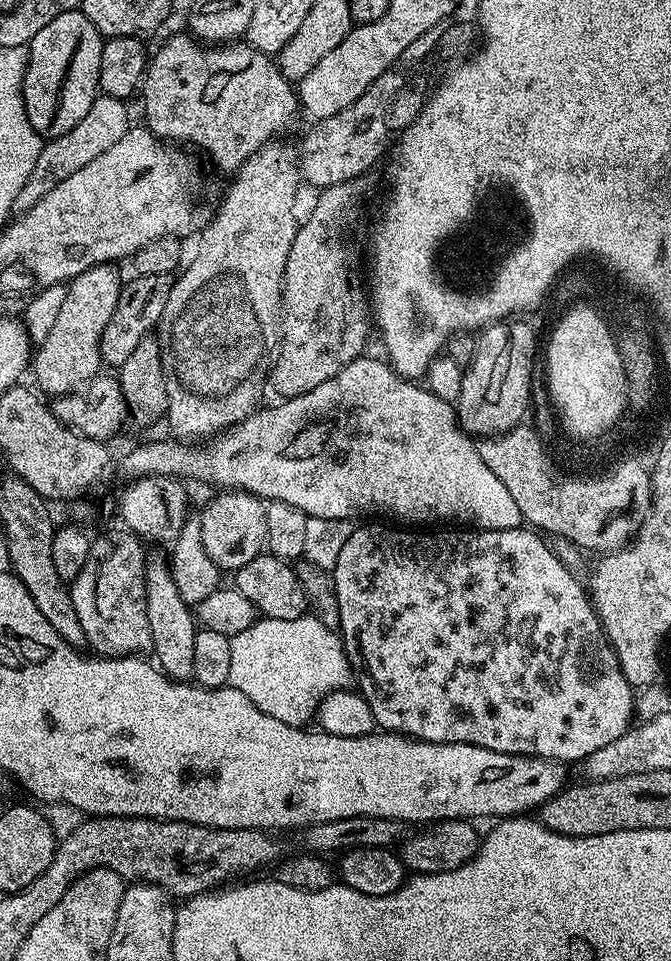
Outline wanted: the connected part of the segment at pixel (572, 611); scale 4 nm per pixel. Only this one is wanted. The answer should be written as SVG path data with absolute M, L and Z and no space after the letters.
M376 522L380 524L364 524L353 527L350 538L346 538L346 546L342 546L342 551L338 553L338 562L330 569L332 576L332 588L336 591L336 612L340 615L340 624L338 631L344 642L344 649L348 655L349 662L352 663L352 670L355 679L360 680L358 691L363 696L365 702L370 706L374 714L377 725L385 732L395 732L401 736L410 736L413 740L425 740L426 742L438 742L439 744L473 744L482 746L486 750L498 750L498 754L514 754L515 756L537 756L543 760L558 760L569 762L576 760L583 762L594 750L602 750L602 746L610 746L614 738L622 738L622 734L628 731L634 720L634 688L629 684L626 674L622 674L622 666L618 662L616 652L612 649L612 644L608 636L604 633L604 627L600 625L600 619L596 613L589 593L585 585L576 581L576 576L567 568L565 561L557 556L556 549L550 543L547 544L545 537L539 531L533 530L528 526L511 528L510 530L456 530L460 532L407 532L407 527L392 526L396 528L387 528L387 523Z

